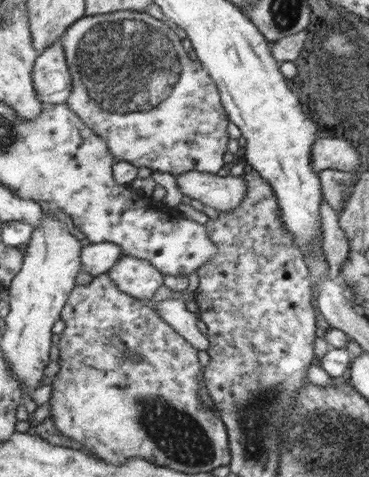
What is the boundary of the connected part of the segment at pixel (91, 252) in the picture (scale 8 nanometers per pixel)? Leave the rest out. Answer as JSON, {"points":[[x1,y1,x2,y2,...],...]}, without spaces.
{"points":[[102,242,86,243,82,253,83,271,91,276,106,274,113,263,119,261,123,252,119,245]]}

